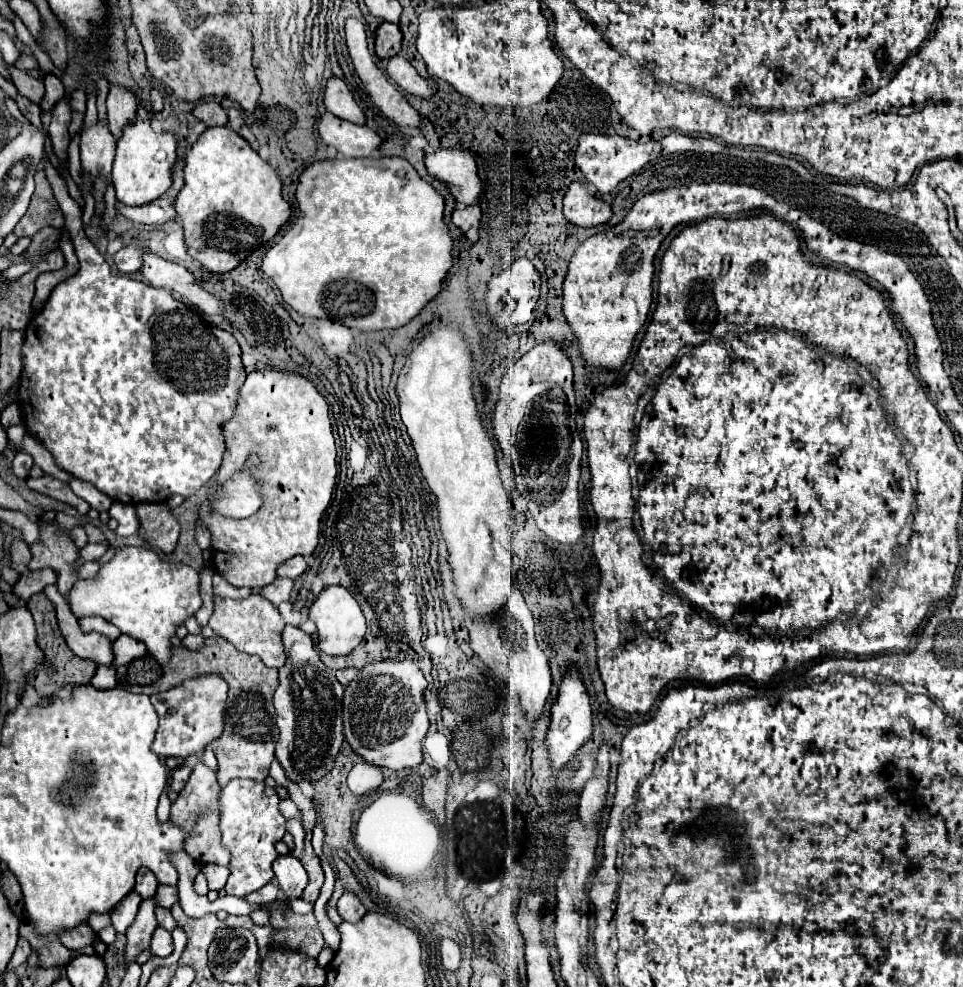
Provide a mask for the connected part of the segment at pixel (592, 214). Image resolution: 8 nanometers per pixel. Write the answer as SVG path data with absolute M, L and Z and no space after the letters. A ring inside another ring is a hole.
M573 182L563 200L563 214L567 222L575 226L591 228L609 222L613 212L603 200L593 198L591 192L581 182Z

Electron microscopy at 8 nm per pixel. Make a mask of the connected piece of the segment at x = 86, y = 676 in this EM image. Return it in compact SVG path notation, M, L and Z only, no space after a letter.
M37 594L37 598L31 598L31 600L27 602L27 608L31 610L31 614L33 614L33 618L35 618L35 624L37 624L37 646L39 646L39 648L43 650L43 654L45 654L45 660L43 660L43 664L39 666L39 670L27 674L27 678L25 678L27 684L31 684L31 686L39 692L39 696L43 696L43 698L49 696L49 694L55 694L55 690L59 690L59 686L65 686L65 684L69 684L69 682L87 684L87 682L95 676L97 662L77 658L77 656L69 650L69 646L67 646L67 642L65 642L65 638L63 638L63 634L61 634L61 630L59 630L59 626L57 626L55 608L53 608L53 604L47 600L47 596L45 596L45 594Z

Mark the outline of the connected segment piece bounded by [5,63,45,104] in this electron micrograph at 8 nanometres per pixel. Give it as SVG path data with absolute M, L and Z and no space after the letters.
M5 63L7 68L7 72L9 72L9 76L11 76L11 80L15 82L15 86L17 86L17 90L19 90L19 94L23 94L23 96L27 96L29 100L33 100L33 102L41 102L41 98L43 98L43 94L45 94L45 88L43 88L43 82L39 82L39 80L35 80L33 76L29 76L27 72L21 72L21 70L17 70L17 68L13 68L13 65Z

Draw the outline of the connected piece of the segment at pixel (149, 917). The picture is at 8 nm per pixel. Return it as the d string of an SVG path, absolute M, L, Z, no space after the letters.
M143 900L135 922L127 930L127 946L125 946L125 962L133 962L139 952L149 948L151 934L157 928L155 918L155 902Z

